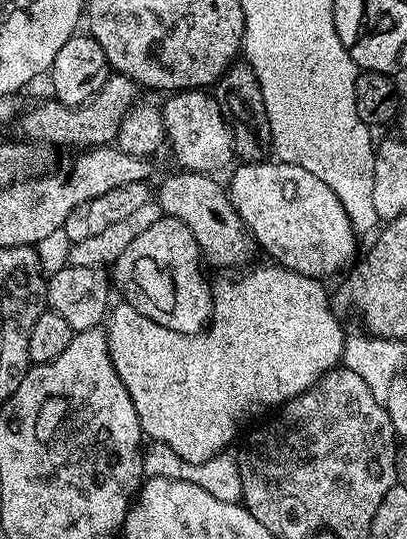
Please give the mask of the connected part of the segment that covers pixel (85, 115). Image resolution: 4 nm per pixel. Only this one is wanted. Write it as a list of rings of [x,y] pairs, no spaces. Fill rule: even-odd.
[[[111,74],[110,78],[101,89],[93,95],[87,103],[82,103],[78,107],[69,107],[64,105],[58,99],[47,97],[43,103],[38,103],[35,107],[30,107],[22,115],[22,131],[27,140],[35,143],[45,143],[55,145],[59,143],[62,147],[74,145],[77,149],[89,149],[92,147],[104,147],[113,144],[118,138],[120,121],[124,121],[126,114],[130,112],[131,107],[140,99],[140,88],[135,79],[128,78],[127,75]]]

